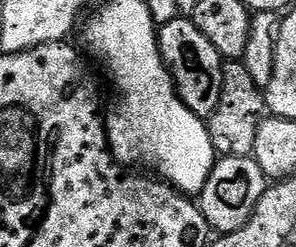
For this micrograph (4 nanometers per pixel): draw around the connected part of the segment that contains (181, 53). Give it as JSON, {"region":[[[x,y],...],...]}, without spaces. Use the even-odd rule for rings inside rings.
{"region":[[[191,18],[172,19],[168,24],[161,26],[158,31],[160,52],[164,58],[172,79],[176,82],[176,93],[202,119],[208,120],[218,109],[218,97],[222,97],[222,69],[226,60],[210,45],[210,40],[202,34],[202,29],[194,25]]]}

